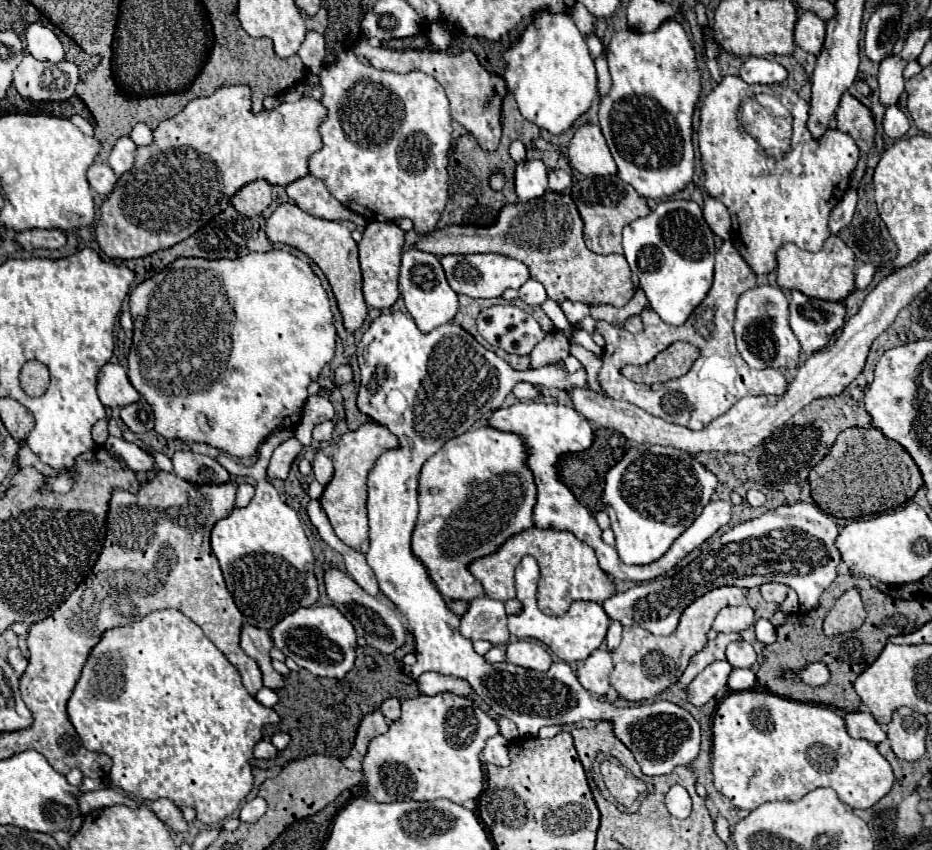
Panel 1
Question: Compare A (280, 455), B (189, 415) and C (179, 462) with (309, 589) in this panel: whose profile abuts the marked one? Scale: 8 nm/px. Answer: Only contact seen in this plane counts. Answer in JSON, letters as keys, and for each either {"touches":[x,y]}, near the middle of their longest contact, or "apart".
{"A":{"touches":[273,451]},"B":{"touches":[270,434]},"C":{"touches":[224,467]}}

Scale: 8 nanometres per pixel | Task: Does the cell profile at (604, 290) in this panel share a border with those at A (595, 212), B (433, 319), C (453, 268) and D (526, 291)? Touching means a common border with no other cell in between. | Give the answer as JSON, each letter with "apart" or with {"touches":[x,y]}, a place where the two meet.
{"A":{"touches":[582,231]},"B":{"touches":[427,251]},"C":{"touches":[493,252]},"D":{"touches":[541,284]}}

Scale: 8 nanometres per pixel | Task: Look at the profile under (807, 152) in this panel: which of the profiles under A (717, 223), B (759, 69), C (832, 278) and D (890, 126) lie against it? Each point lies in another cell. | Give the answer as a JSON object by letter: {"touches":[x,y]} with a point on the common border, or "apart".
{"A":{"touches":[727,210]},"B":{"touches":[759,84]},"C":{"touches":[799,248]},"D":"apart"}

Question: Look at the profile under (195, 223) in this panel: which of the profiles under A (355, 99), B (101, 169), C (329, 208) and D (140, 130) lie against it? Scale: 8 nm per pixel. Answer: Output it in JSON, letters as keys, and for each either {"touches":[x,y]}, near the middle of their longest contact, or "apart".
{"A":{"touches":[319,134]},"B":{"touches":[113,187]},"C":{"touches":[296,178]},"D":{"touches":[149,143]}}

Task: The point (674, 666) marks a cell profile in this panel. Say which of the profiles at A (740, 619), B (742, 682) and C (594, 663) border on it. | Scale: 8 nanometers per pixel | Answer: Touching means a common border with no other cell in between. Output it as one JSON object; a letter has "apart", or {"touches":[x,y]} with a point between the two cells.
{"A":{"touches":[722,608]},"B":"apart","C":{"touches":[612,667]}}

